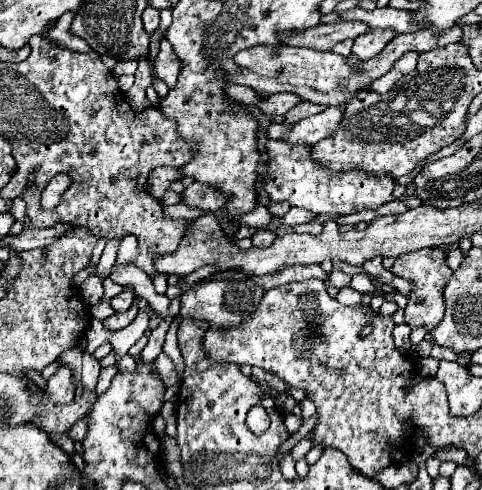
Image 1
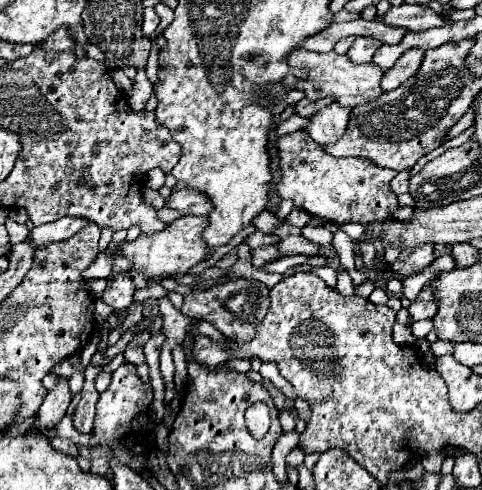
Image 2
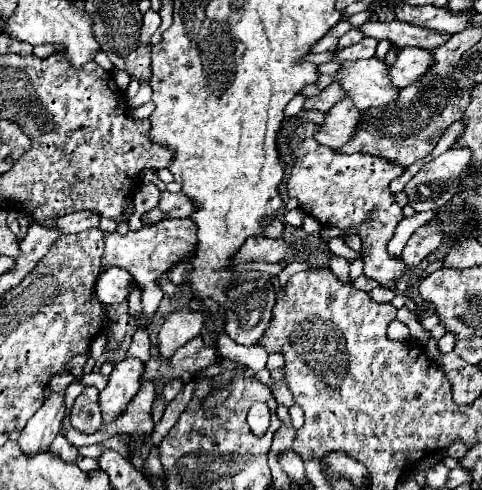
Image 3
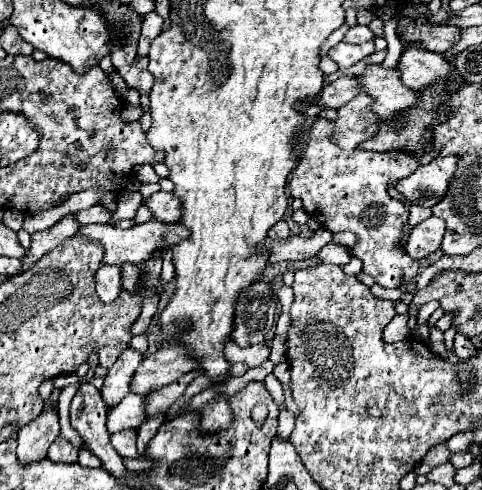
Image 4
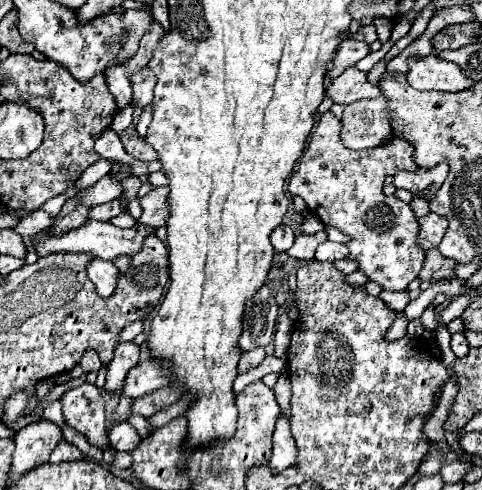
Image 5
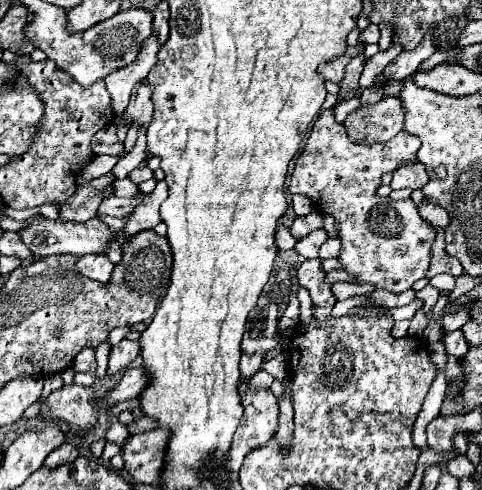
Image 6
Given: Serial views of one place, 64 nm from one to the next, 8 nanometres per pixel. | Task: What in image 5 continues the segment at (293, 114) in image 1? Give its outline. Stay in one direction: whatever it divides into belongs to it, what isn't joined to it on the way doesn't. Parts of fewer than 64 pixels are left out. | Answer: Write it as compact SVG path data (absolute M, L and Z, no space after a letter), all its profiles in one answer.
M350 66L338 76L332 86L328 88L328 94L336 104L352 104L360 98L376 98L381 92L376 86L372 86L366 80L366 72L358 70L356 66Z

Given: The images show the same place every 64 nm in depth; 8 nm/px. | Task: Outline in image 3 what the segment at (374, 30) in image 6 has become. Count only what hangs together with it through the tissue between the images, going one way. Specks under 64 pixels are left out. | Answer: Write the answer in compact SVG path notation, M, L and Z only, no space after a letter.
M352 28L352 30L348 30L342 38L340 38L340 42L338 42L338 48L344 48L344 46L352 46L352 44L356 44L356 42L360 42L362 38L366 38L366 34L364 32L360 32L358 28Z

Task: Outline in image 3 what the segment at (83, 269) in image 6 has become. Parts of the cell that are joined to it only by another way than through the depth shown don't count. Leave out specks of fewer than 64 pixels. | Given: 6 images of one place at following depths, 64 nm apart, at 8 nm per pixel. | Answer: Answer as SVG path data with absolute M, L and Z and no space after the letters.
M106 268L96 282L96 294L102 304L116 304L128 298L128 286L132 276L124 268Z

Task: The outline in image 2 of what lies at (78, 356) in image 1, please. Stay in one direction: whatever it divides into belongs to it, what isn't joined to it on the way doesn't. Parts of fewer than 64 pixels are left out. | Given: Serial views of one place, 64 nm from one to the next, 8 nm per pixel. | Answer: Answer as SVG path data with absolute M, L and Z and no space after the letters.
M74 356L72 360L74 360L76 372L68 379L68 384L73 398L82 390L84 384L84 374L83 371L78 368L78 356Z

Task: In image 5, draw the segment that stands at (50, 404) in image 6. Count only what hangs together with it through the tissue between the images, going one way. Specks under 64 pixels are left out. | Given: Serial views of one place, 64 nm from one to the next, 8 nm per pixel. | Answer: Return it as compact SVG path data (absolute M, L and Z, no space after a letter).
M84 382L78 388L66 390L60 396L60 404L66 424L84 434L90 444L100 448L106 448L110 444L106 436L104 400L96 386Z

